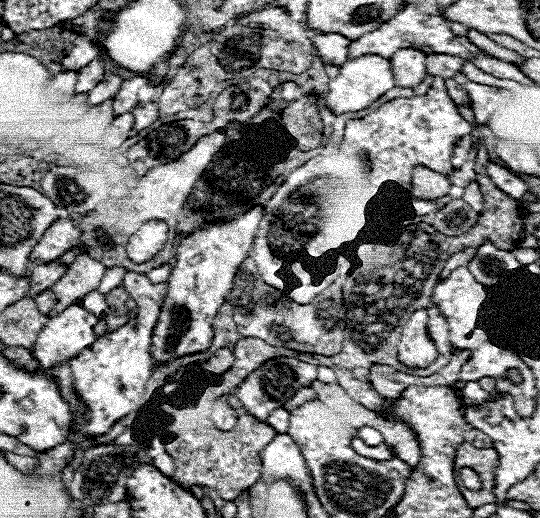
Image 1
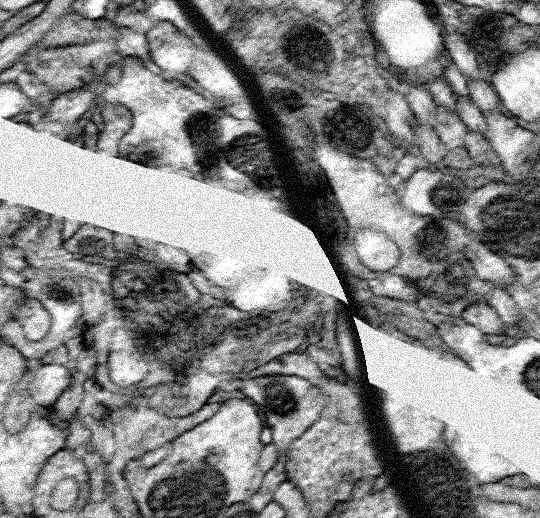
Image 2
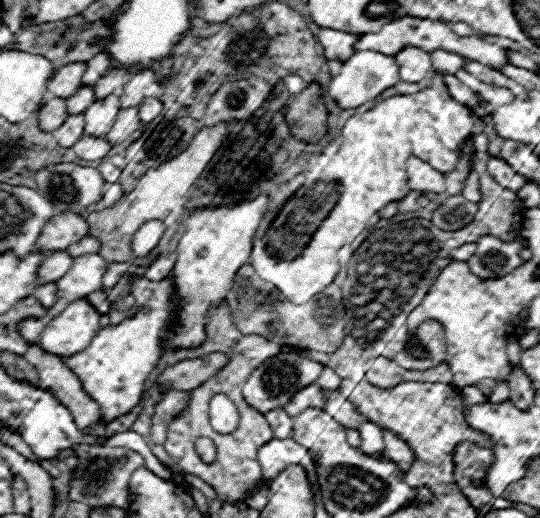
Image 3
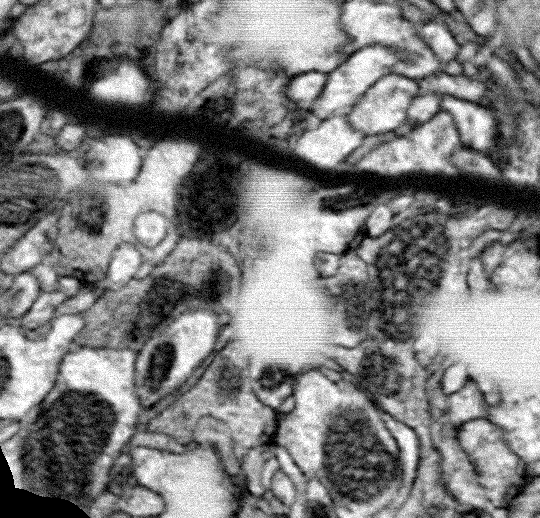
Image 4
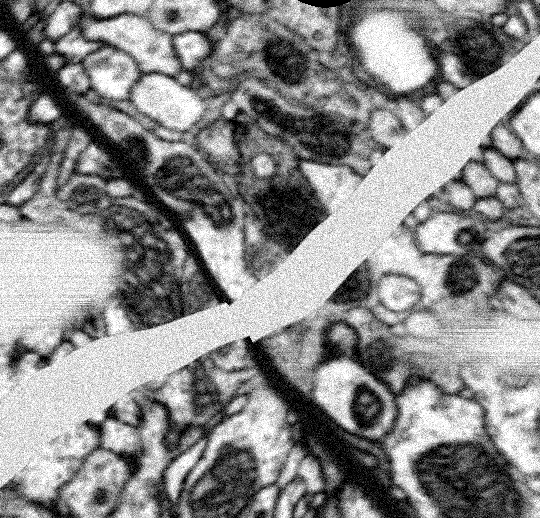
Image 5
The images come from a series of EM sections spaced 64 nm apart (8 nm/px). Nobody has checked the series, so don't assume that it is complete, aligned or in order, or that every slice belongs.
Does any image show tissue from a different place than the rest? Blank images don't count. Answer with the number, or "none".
none

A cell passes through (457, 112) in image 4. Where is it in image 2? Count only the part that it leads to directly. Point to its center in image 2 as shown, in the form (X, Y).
(52, 68)

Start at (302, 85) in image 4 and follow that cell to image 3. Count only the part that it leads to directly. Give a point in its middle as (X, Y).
(339, 46)

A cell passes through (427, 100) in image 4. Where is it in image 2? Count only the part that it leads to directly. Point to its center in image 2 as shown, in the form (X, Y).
(133, 44)

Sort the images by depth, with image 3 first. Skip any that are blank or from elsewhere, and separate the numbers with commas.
3, 1, 2, 5, 4

